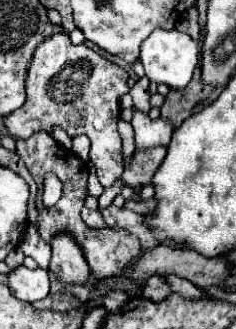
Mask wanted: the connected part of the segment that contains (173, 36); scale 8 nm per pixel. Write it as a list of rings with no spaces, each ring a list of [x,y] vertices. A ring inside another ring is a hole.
[[[178,29],[154,31],[146,39],[146,43],[142,43],[140,61],[142,61],[146,77],[150,81],[166,83],[170,89],[184,89],[190,83],[194,69],[198,67],[198,43],[190,35],[186,35]]]

